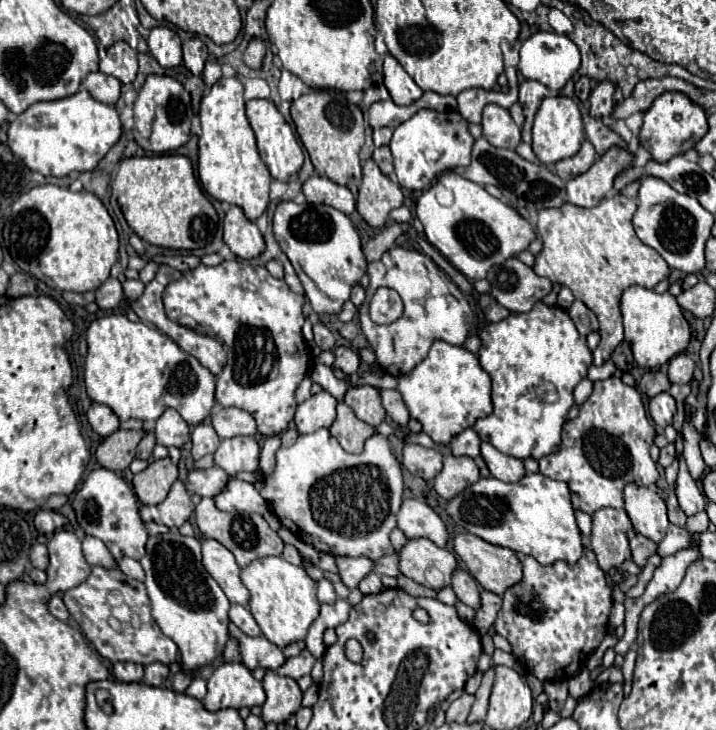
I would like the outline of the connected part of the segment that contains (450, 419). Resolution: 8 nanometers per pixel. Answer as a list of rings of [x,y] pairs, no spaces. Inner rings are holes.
[[[434,341],[430,353],[408,375],[398,379],[398,391],[414,419],[420,421],[422,431],[436,443],[448,445],[452,437],[472,427],[476,419],[486,417],[492,409],[490,401],[490,377],[480,367],[478,357],[464,347],[450,345],[446,341]]]

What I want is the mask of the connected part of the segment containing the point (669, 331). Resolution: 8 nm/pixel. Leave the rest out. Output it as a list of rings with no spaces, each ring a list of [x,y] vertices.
[[[632,285],[622,293],[620,309],[624,317],[624,335],[632,347],[634,361],[640,367],[660,367],[668,363],[674,355],[680,355],[690,343],[690,325],[682,313],[682,307],[676,303],[676,297],[666,293],[656,293],[652,289]]]

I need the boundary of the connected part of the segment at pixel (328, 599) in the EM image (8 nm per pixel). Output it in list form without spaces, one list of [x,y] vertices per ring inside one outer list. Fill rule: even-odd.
[[[320,579],[318,581],[318,599],[324,601],[324,603],[334,603],[336,601],[336,593],[334,593],[334,587],[328,579]]]

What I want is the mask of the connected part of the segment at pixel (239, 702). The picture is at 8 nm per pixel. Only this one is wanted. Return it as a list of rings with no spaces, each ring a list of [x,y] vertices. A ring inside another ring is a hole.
[[[238,661],[222,663],[208,677],[208,695],[204,699],[204,707],[210,711],[218,711],[224,707],[254,707],[264,705],[266,693],[260,681],[252,677],[252,673]]]

